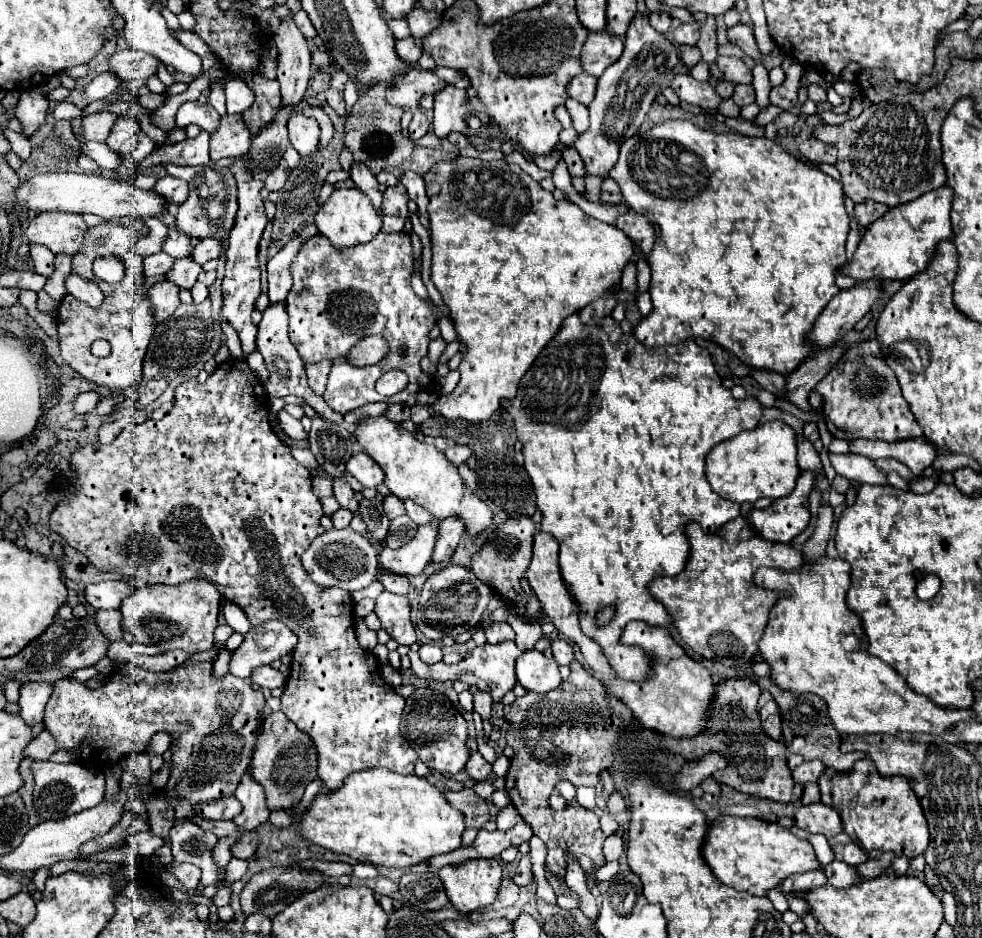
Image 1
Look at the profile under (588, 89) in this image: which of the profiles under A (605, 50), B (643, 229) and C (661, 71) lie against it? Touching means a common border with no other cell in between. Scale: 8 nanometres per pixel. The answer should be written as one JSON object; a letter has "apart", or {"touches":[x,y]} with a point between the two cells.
{"A":{"touches":[590,74]},"B":"apart","C":{"touches":[595,92]}}

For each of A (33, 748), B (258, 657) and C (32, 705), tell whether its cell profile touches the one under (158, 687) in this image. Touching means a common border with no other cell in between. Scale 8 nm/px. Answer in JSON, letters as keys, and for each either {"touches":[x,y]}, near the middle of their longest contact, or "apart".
{"A":{"touches":[53,738]},"B":{"touches":[237,675]},"C":{"touches":[46,703]}}

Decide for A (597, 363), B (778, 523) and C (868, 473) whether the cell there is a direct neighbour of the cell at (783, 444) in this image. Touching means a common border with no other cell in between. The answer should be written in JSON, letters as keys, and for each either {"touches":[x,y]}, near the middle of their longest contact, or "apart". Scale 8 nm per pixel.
{"A":{"touches":[707,454]},"B":{"touches":[793,488]},"C":"apart"}

